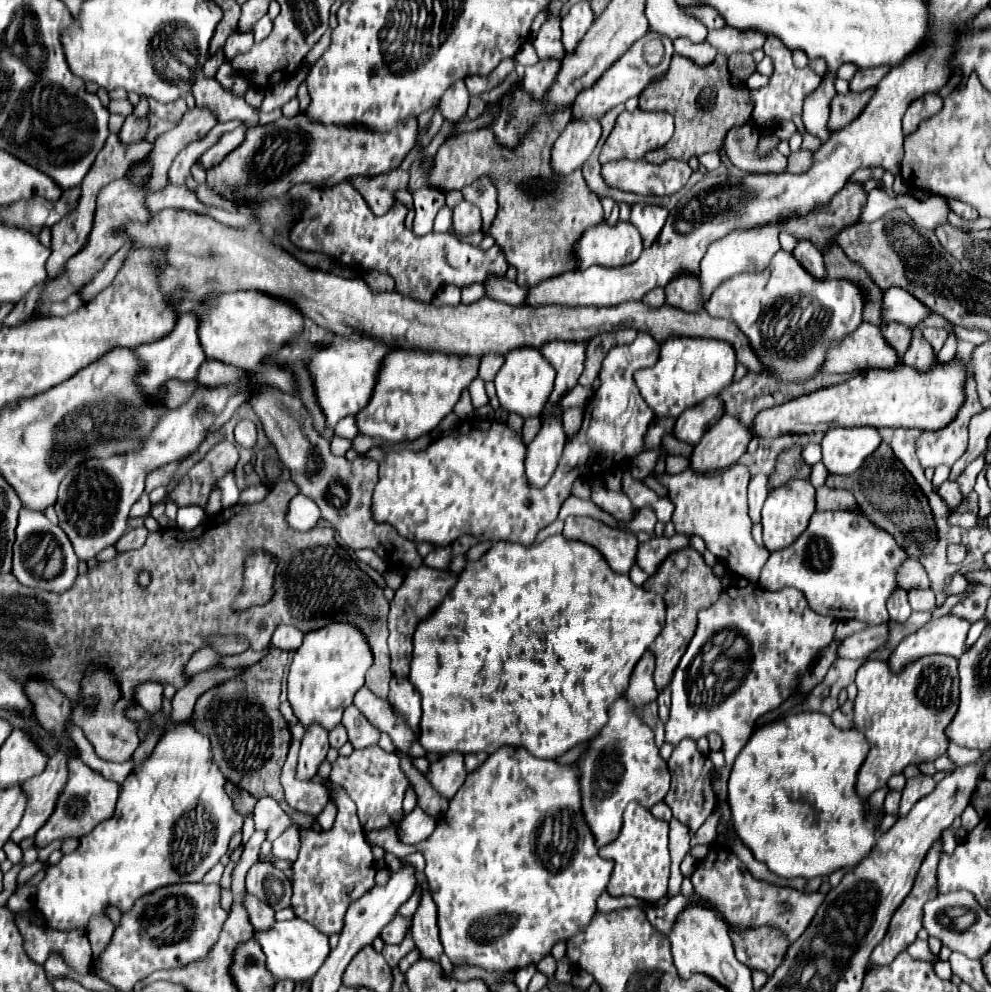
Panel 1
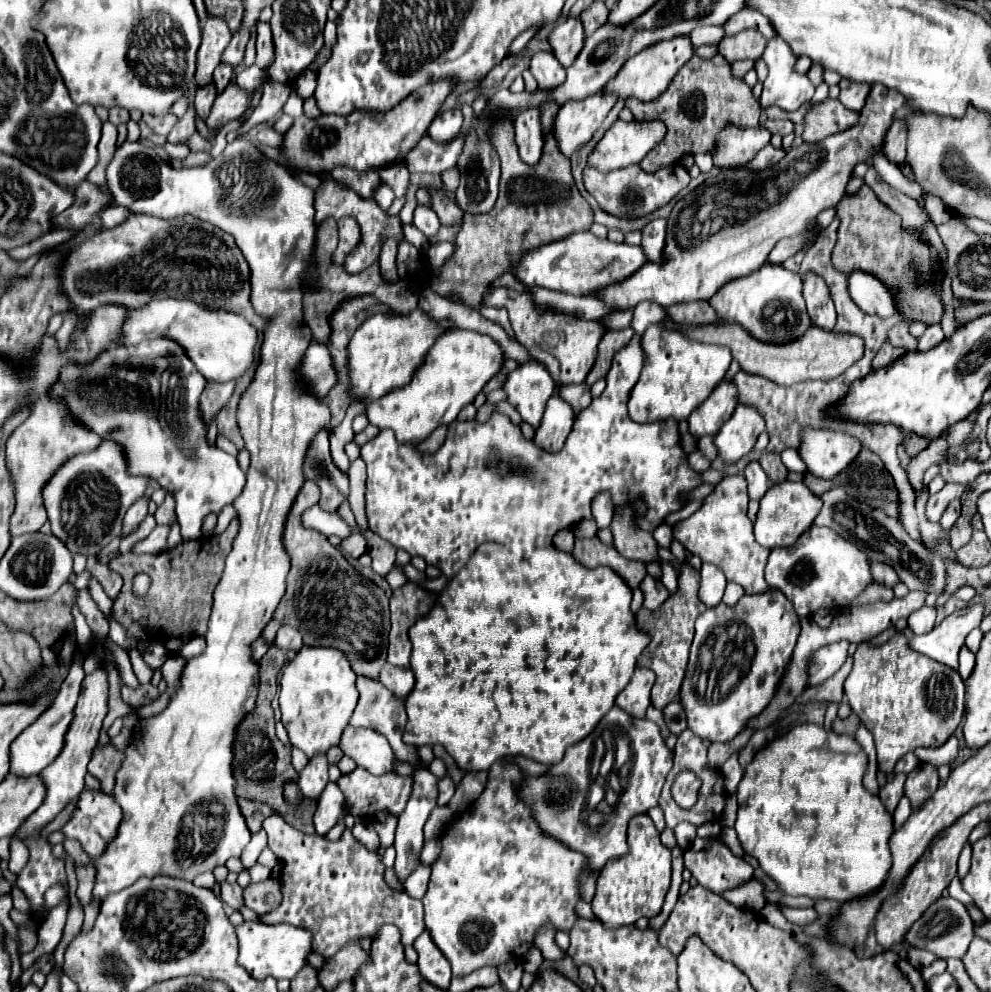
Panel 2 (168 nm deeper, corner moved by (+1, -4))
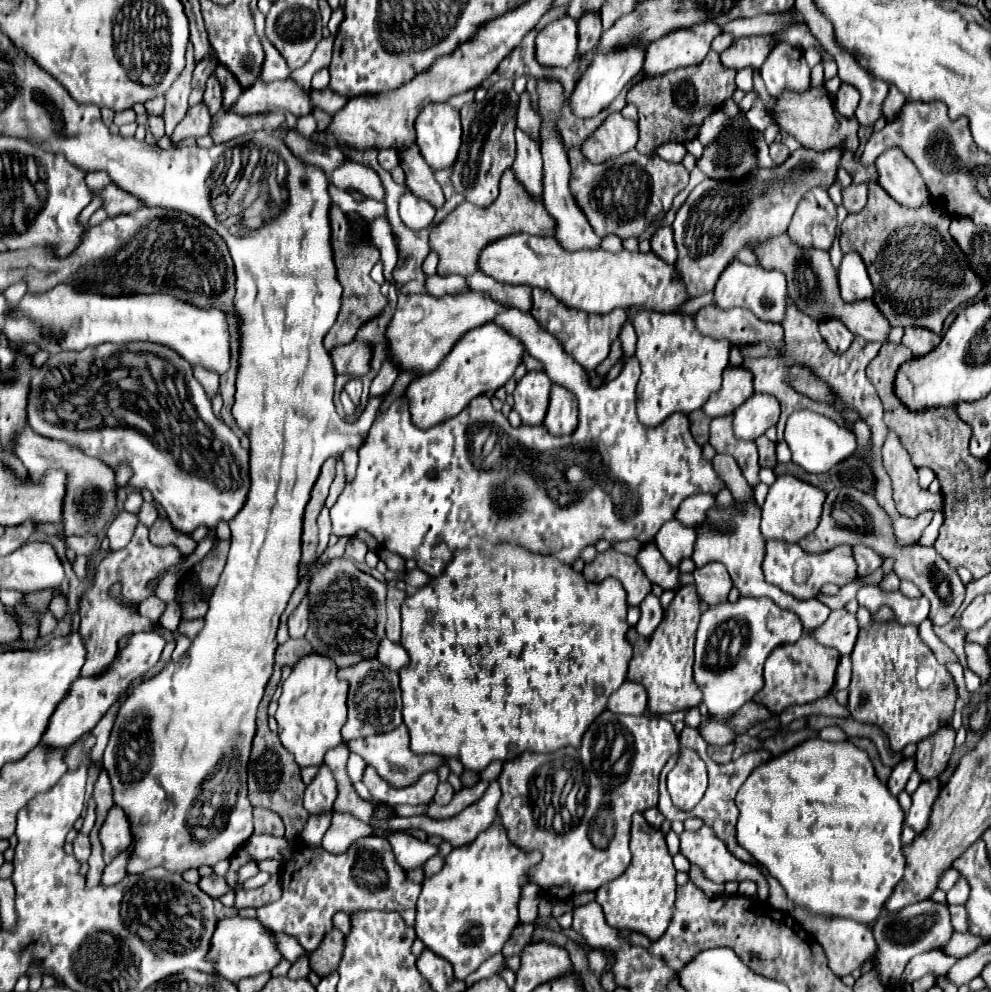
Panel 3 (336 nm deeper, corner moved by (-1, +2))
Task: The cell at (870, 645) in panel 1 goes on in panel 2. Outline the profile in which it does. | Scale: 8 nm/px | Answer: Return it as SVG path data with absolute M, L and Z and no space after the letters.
M840 641L818 649L808 663L808 687L822 685L828 677L832 677L844 665L846 651L848 651L848 641Z

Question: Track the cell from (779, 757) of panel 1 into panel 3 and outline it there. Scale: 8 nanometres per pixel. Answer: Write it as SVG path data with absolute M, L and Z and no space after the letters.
M820 737L814 739L806 739L802 743L798 743L796 747L792 747L790 751L782 753L780 757L772 757L766 763L758 765L750 777L744 781L744 785L740 787L738 795L736 795L736 805L740 809L740 817L738 817L738 845L744 847L760 865L764 865L768 869L768 873L780 881L780 885L784 887L784 891L788 893L788 899L796 905L808 907L810 911L818 913L818 915L828 915L828 917L852 917L854 921L860 923L870 923L874 921L886 899L890 897L894 885L902 879L904 875L904 855L902 855L902 841L900 841L900 833L902 833L902 823L904 823L904 811L898 803L896 797L892 797L888 793L888 787L884 783L878 781L878 777L874 775L874 767L872 761L868 757L868 753L860 747L856 747L854 743L848 741L822 741Z

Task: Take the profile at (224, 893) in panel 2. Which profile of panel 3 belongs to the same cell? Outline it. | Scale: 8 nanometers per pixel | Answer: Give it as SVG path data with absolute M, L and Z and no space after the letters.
M202 877L198 885L200 885L200 889L204 889L204 893L208 893L210 897L222 897L222 895L234 891L234 889L226 883L226 879L216 879L216 877Z

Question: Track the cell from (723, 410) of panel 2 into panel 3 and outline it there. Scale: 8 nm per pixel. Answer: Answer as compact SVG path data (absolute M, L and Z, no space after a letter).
M728 365L722 375L720 391L716 391L716 393L712 393L712 397L708 397L702 411L712 419L726 417L726 415L734 413L734 409L740 407L748 397L752 397L752 393L754 393L752 375L748 373L748 369L744 369L742 365L740 367Z

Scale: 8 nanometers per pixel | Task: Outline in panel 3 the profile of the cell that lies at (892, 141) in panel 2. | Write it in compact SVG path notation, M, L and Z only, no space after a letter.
M898 147L886 149L876 159L878 169L878 183L882 189L894 197L900 205L918 209L930 201L930 193L912 161L904 155L904 151Z

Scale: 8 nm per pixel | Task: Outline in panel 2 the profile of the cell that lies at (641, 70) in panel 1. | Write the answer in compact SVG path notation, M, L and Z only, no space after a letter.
M674 37L670 41L660 41L644 51L640 51L636 57L632 57L620 73L604 87L608 93L616 93L620 99L628 99L630 95L640 101L652 101L658 95L662 95L672 81L672 77L678 73L678 69L694 55L694 45L690 43L690 37Z

